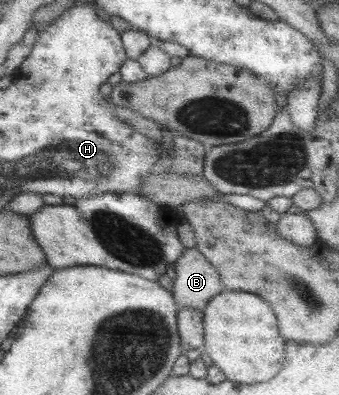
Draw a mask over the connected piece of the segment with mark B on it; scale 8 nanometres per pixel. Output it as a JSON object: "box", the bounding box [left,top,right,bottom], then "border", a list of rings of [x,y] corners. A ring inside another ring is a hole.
{"box":[173,248,225,310],"border":[[[186,248],[176,263],[173,294],[181,308],[206,310],[210,301],[225,290],[221,273],[197,248]]]}

